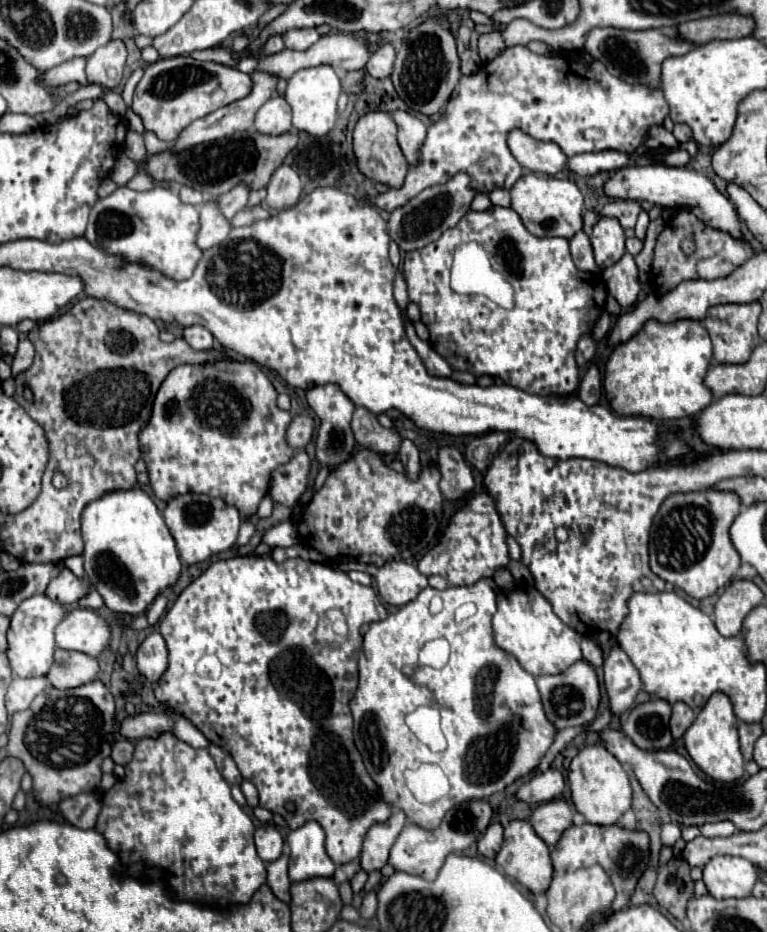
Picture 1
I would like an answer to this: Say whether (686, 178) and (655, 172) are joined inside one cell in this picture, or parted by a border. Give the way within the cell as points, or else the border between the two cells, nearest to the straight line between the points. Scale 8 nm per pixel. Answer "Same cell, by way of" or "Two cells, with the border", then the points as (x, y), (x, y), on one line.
Same cell, by way of (673, 186)

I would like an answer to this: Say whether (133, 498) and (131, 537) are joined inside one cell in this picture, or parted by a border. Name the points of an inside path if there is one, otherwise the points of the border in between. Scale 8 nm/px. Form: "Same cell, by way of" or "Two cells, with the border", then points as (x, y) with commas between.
Same cell, by way of (127, 529)

